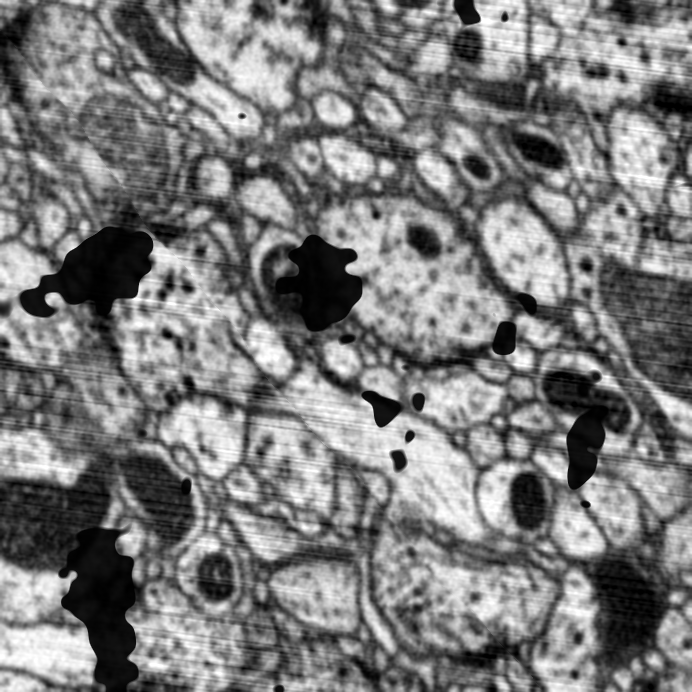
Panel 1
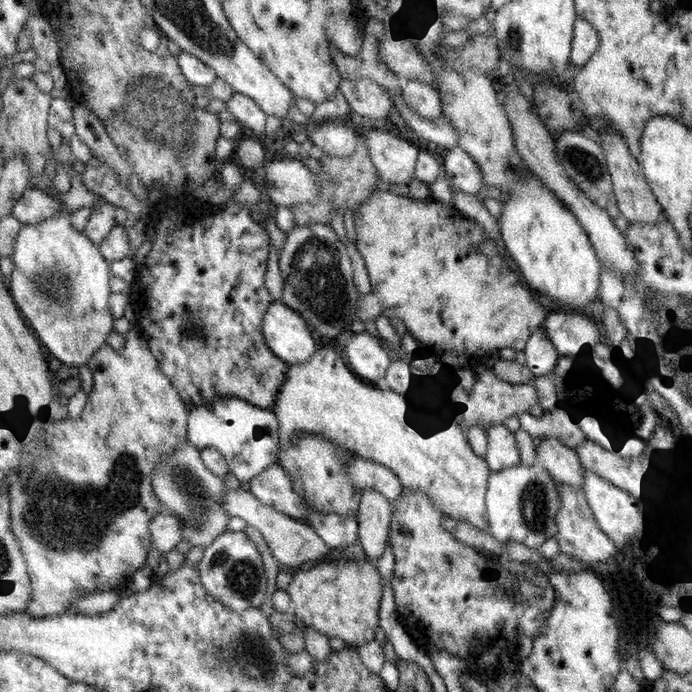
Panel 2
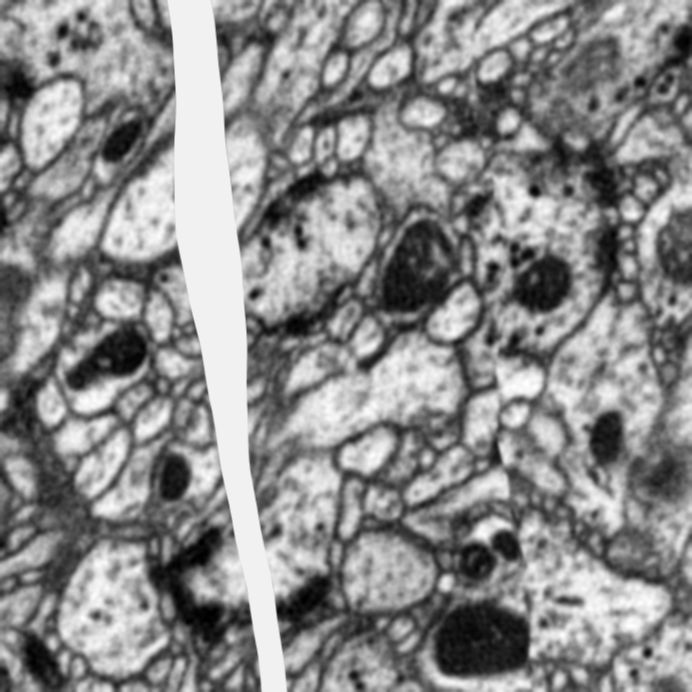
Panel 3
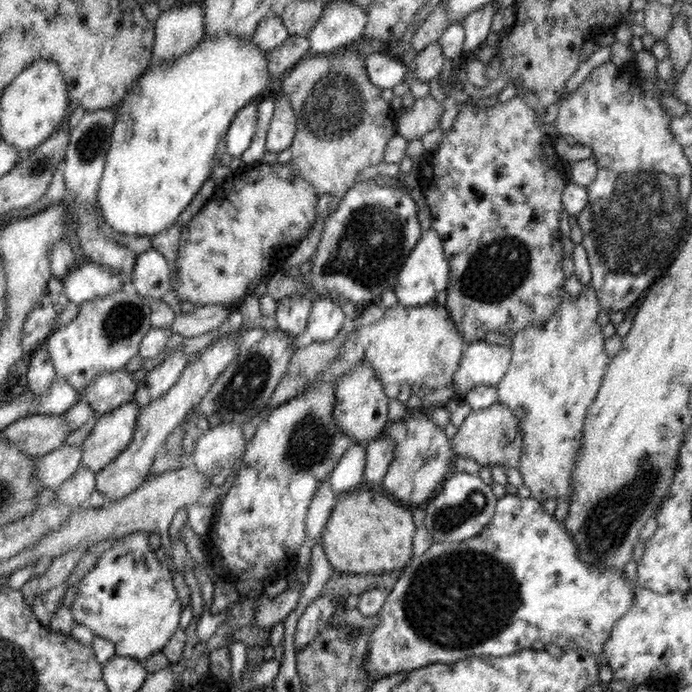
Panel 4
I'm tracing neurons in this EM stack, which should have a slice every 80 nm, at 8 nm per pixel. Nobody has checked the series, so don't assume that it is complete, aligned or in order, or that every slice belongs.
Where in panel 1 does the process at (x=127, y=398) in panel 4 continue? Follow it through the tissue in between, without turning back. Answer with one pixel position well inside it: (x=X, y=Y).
(x=532, y=419)

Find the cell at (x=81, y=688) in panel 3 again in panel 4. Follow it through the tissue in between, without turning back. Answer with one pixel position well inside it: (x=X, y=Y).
(x=123, y=676)

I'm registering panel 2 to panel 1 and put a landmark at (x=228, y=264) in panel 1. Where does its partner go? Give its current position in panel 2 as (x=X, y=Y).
(x=260, y=251)

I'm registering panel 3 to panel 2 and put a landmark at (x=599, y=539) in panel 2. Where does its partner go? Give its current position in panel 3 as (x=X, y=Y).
(x=101, y=506)

